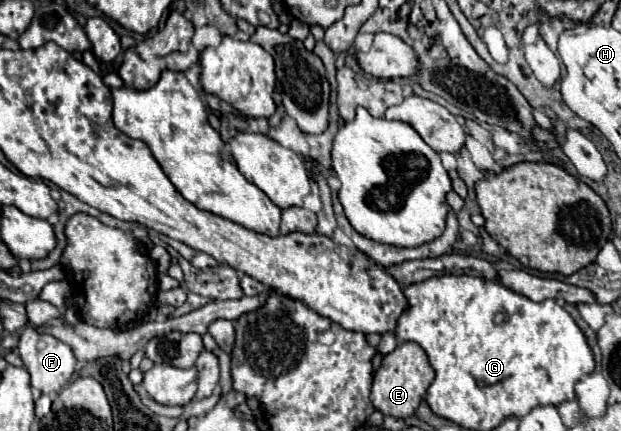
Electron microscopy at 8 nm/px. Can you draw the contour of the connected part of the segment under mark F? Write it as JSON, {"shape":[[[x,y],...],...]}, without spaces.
{"shape":[[[26,326],[26,330],[22,332],[22,338],[18,342],[18,352],[20,352],[20,358],[26,366],[26,370],[32,376],[32,386],[36,390],[40,390],[42,394],[60,392],[70,382],[72,374],[76,372],[74,350],[66,342],[60,342],[58,338],[54,338],[50,334],[38,334],[32,326]]]}

